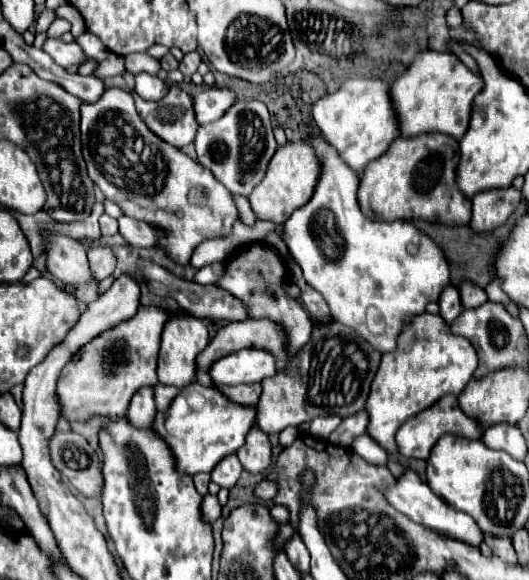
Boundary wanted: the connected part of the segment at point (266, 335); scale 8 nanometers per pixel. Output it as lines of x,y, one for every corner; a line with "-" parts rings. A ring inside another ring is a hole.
244,320
244,322
230,322
216,332
212,342
206,346
206,352
198,358
198,384
212,386
210,380
210,364
228,356
230,352
242,348
260,348
280,356
284,352
284,334
278,324
270,320

